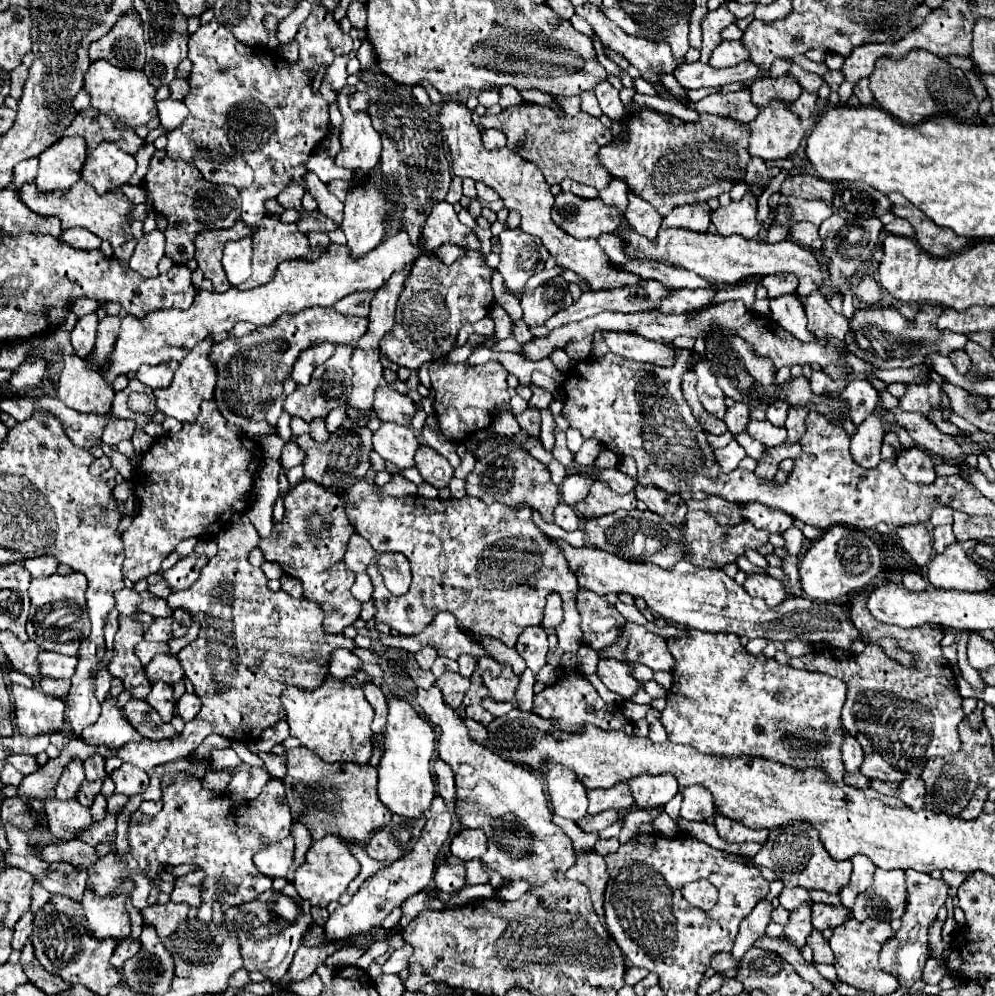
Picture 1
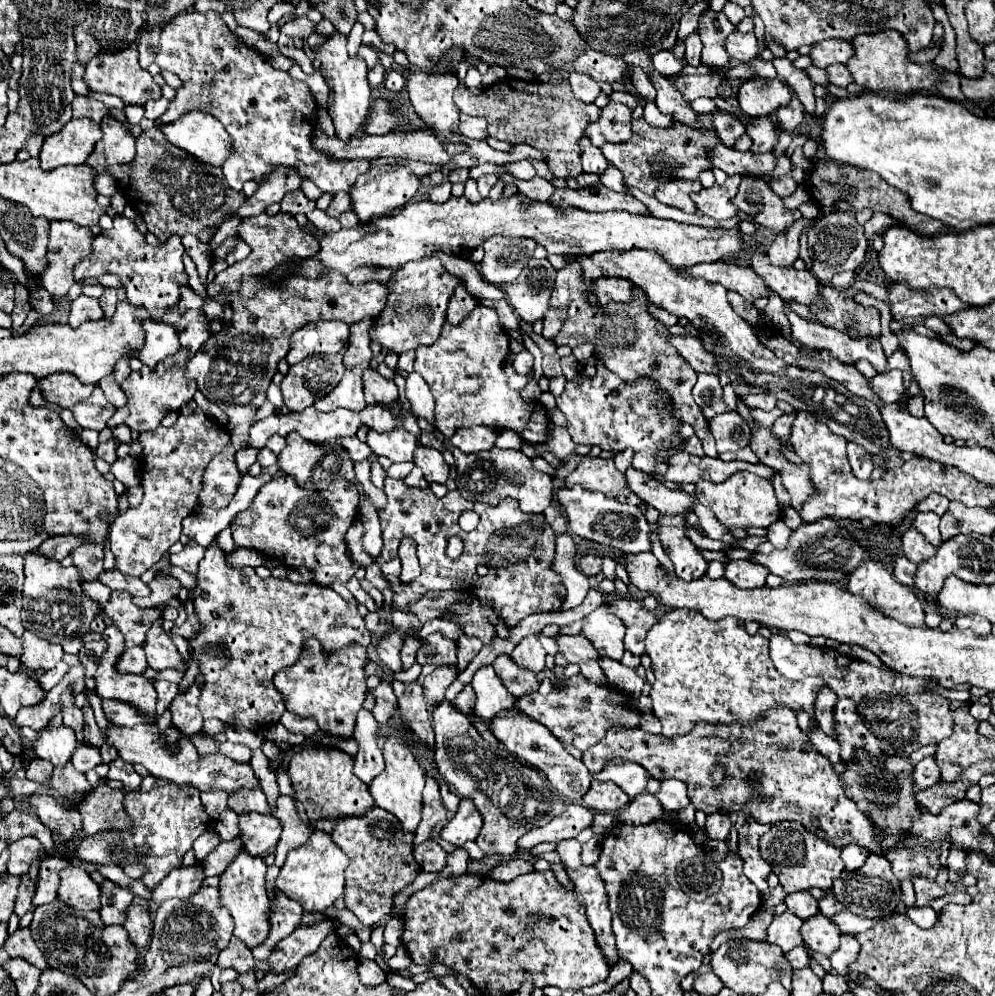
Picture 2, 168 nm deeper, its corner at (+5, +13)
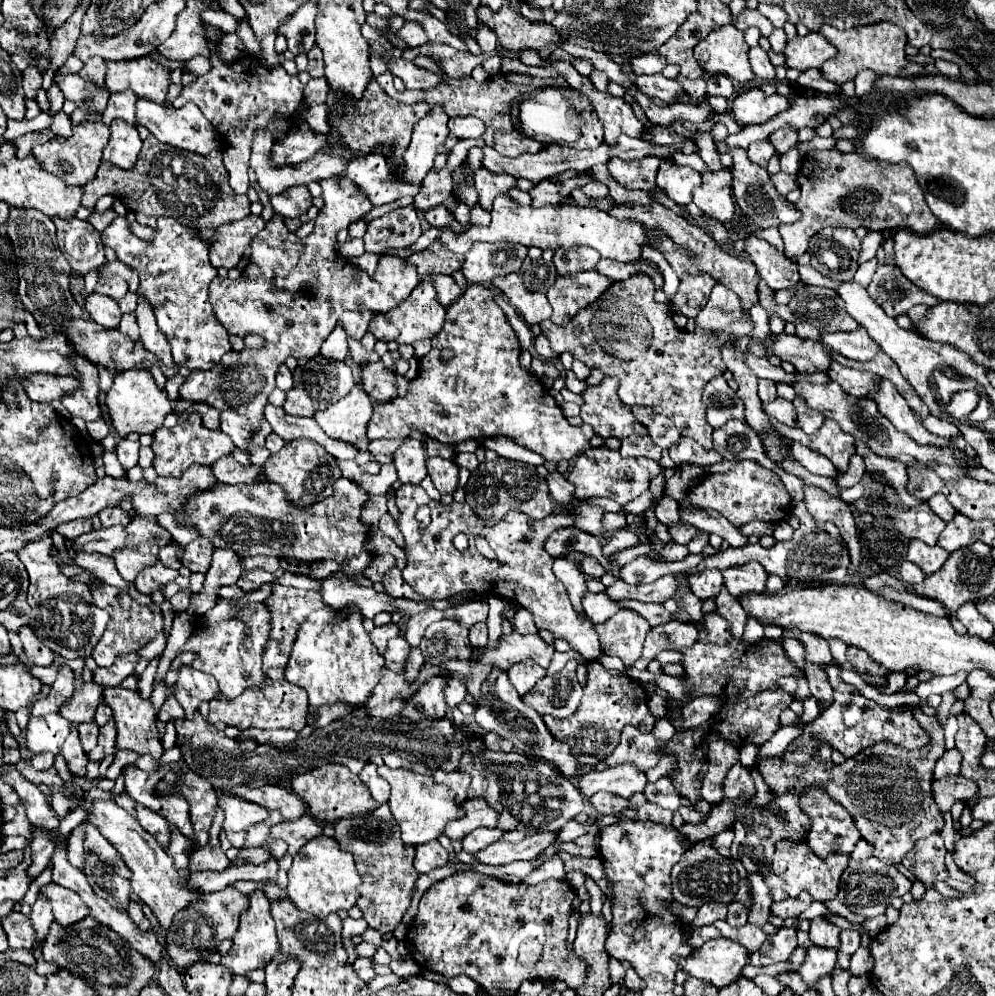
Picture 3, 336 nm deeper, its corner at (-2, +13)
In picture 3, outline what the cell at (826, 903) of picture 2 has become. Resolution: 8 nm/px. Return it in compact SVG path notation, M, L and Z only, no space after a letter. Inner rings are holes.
M846 930L840 934L840 950L838 950L838 962L836 968L848 970L850 966L850 956L858 950L860 946L860 934L856 930Z

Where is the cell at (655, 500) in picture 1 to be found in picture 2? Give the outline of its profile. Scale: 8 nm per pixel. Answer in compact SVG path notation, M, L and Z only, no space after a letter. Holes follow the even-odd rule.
M659 514L657 536L663 544L663 550L667 552L667 556L675 566L675 574L679 574L679 578L689 582L691 578L701 578L705 574L707 562L701 556L699 548L685 536L687 530L685 526L687 520L683 514L675 516Z

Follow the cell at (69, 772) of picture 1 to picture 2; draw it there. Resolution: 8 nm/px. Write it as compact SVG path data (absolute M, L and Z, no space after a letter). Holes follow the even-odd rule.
M65 726L53 730L45 728L39 732L39 738L31 742L31 750L35 752L35 756L51 762L53 766L65 766L77 748L79 742L75 738L75 732L67 730Z

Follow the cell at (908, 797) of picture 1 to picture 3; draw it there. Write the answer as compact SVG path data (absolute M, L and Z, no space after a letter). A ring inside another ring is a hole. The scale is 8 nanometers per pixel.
M956 748L946 750L942 754L942 758L936 762L934 778L944 778L944 776L956 776L956 774L960 774L960 762L962 762L962 754Z

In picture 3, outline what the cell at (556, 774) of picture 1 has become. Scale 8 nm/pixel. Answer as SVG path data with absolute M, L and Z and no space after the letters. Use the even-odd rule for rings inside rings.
M500 674L494 682L494 686L490 682L482 682L482 690L480 690L480 698L474 700L474 706L476 706L476 714L474 714L474 720L476 724L486 730L486 732L496 732L498 736L502 738L508 738L514 742L514 748L518 752L528 752L532 756L542 756L546 762L558 766L558 770L562 774L566 774L568 778L576 776L576 770L578 770L578 762L576 758L570 754L570 748L564 744L564 742L558 742L550 736L550 732L546 730L546 724L542 720L540 714L534 714L534 710L530 710L520 694L514 690L514 686L510 684L508 680L508 674Z

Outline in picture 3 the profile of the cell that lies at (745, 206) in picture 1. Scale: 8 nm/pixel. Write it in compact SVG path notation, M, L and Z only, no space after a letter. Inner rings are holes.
M730 170L702 172L702 186L694 190L692 200L706 216L718 218L720 222L728 222L736 212Z

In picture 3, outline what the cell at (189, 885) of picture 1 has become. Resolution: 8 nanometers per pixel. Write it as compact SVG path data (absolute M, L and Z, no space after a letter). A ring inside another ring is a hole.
M304 814L298 820L292 822L284 822L284 824L276 824L270 828L270 836L272 838L282 838L288 842L288 854L296 854L308 840L316 838L322 834L322 826L310 816Z

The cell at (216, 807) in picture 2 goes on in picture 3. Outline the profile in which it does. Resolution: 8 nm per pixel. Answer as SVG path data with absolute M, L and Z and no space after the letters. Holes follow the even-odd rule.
M216 810L216 816L214 816L214 824L210 828L210 840L208 844L204 844L202 848L194 850L192 858L190 858L190 864L188 868L192 872L202 872L202 870L224 870L230 860L226 858L224 850L220 848L220 840L218 840L218 834L220 834L220 824L222 824L222 810Z

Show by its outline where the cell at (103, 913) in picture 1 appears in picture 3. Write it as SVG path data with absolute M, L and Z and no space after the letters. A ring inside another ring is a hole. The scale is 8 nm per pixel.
M54 882L42 886L38 894L42 894L52 904L54 920L62 926L72 926L88 914L86 906L84 906L82 898L78 898L78 894L74 894L70 890L62 890L62 886L54 886Z

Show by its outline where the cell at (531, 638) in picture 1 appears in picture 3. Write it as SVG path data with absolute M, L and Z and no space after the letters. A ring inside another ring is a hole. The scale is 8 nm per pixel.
M528 660L528 664L526 664L526 662L514 664L514 666L508 670L508 676L510 676L512 686L518 690L518 694L524 696L524 694L528 694L528 692L534 688L534 684L536 684L540 678L546 676L546 670L544 670L542 666L532 664L532 662Z

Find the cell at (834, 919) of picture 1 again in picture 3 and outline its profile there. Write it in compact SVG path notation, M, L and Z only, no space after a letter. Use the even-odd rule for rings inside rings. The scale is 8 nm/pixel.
M802 892L802 894L798 894L796 898L786 898L786 900L782 900L782 902L774 902L774 904L770 906L770 912L772 912L772 916L778 916L778 918L786 920L786 918L796 918L796 916L800 916L800 912L804 912L810 904L812 904L810 894Z

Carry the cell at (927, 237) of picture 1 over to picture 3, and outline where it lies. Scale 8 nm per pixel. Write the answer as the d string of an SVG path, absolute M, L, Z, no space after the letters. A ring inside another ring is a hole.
M836 148L832 150L812 150L802 158L802 166L796 174L796 182L800 188L800 198L794 202L796 210L802 214L798 222L794 224L782 224L780 226L780 236L784 240L784 250L786 256L800 256L808 250L808 242L810 238L826 228L826 226L842 226L842 228L860 228L864 226L866 230L912 230L912 232L930 232L934 228L938 228L938 218L934 218L934 214L930 212L930 208L924 202L924 192L916 182L914 170L908 162L900 162L900 164L886 164L886 162L878 162L878 160L870 160L864 154L846 154L840 152Z

